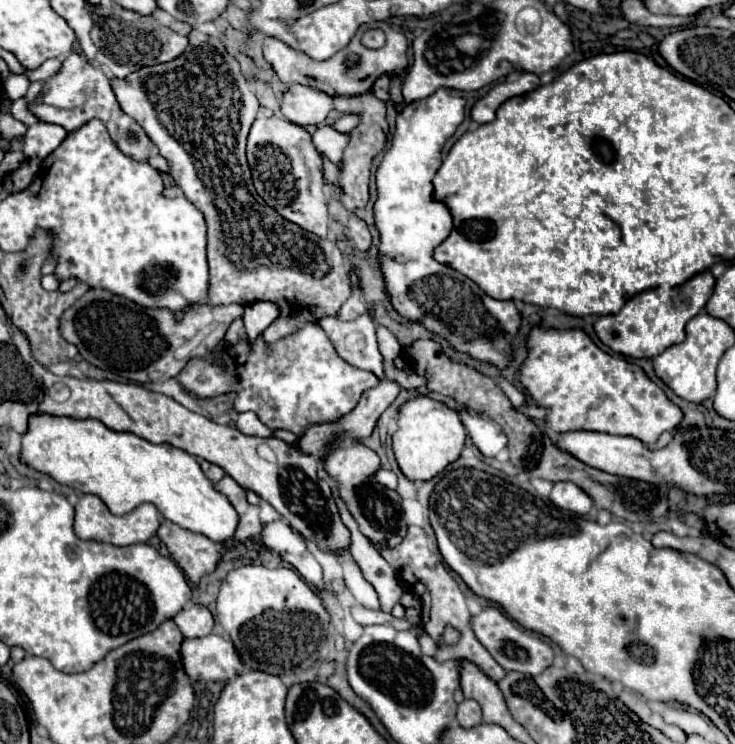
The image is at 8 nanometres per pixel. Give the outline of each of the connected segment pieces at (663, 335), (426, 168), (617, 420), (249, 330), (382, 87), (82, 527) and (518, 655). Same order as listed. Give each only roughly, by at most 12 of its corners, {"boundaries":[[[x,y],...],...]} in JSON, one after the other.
{"boundaries":[[[706,270],[630,298],[594,330],[612,352],[654,358],[708,302]],[[466,100],[402,108],[374,220],[402,316],[504,368],[520,326],[432,258],[454,228],[434,198]],[[534,326],[520,384],[556,434],[654,446],[684,418],[638,364]],[[274,302],[246,306],[244,328],[250,340],[272,324],[266,310],[278,310]],[[391,77],[378,78],[372,93],[380,100],[389,101]],[[82,494],[74,530],[114,546],[148,542],[160,528],[154,504],[114,516]],[[498,608],[472,618],[504,670],[536,676],[554,662],[550,644]]]}

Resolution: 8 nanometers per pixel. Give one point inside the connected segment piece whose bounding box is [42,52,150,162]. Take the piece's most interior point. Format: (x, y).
(83, 89)

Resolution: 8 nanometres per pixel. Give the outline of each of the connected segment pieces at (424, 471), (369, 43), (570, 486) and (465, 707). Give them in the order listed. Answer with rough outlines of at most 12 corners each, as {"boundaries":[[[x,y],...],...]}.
{"boundaries":[[[426,394],[400,406],[394,456],[432,480],[464,448],[458,412]],[[366,30],[362,44],[366,48],[382,48],[386,42],[382,30]],[[556,482],[550,500],[588,514],[592,498],[574,482]],[[464,700],[458,704],[458,724],[474,728],[482,724],[478,702]]]}

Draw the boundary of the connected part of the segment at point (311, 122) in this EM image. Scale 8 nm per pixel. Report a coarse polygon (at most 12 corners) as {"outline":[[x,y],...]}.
{"outline":[[290,86],[282,114],[298,126],[328,118],[332,96]]}

